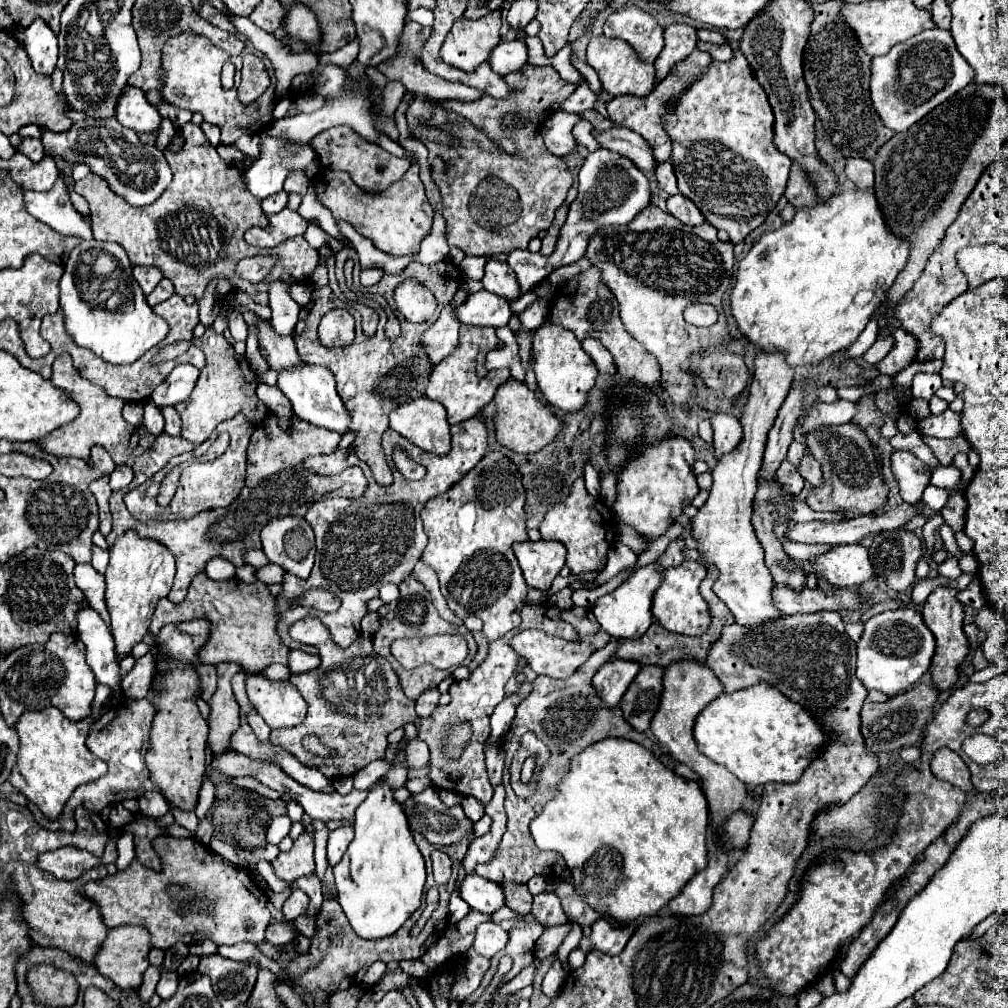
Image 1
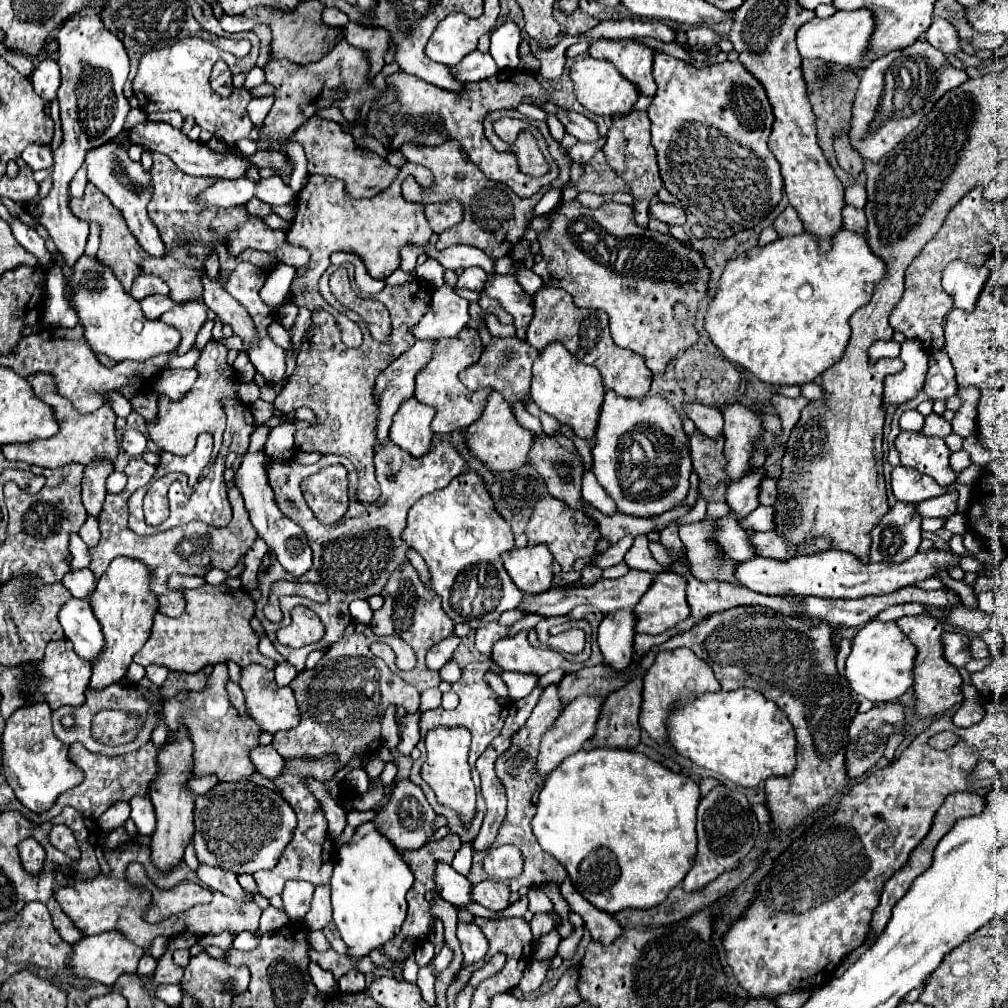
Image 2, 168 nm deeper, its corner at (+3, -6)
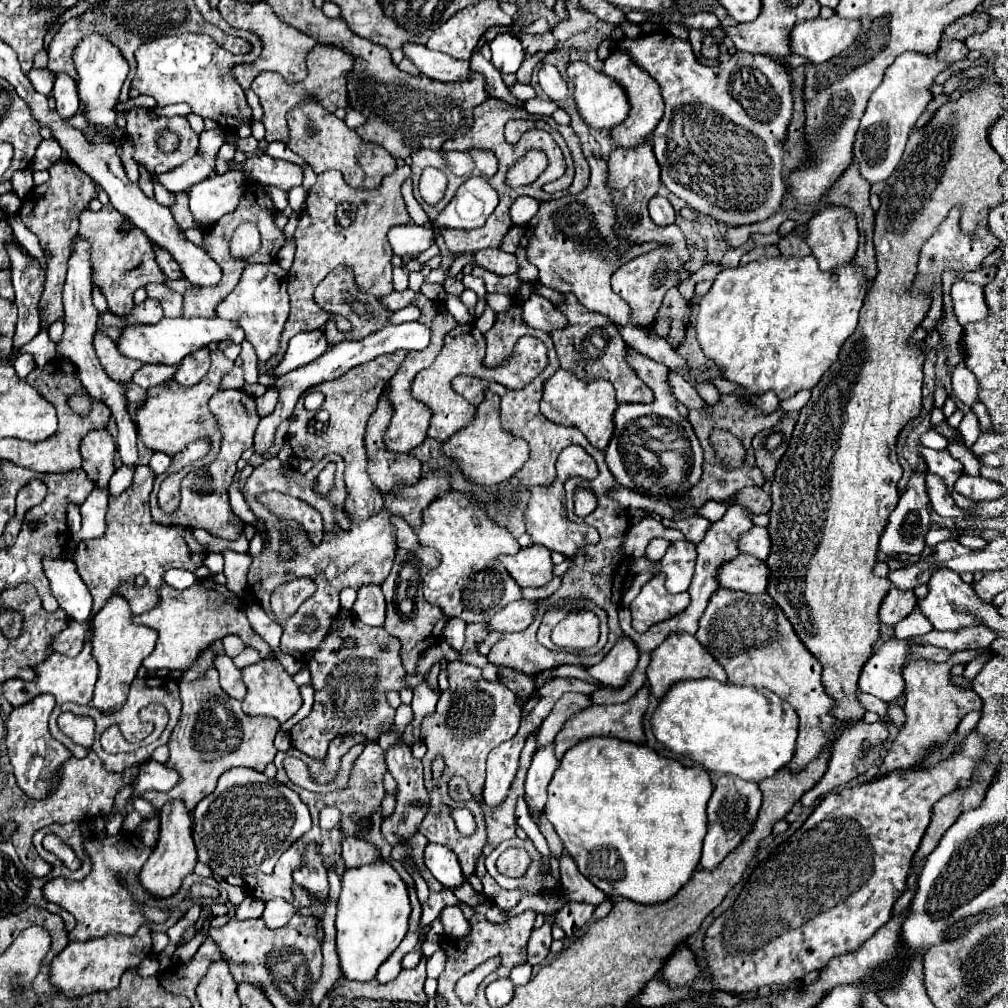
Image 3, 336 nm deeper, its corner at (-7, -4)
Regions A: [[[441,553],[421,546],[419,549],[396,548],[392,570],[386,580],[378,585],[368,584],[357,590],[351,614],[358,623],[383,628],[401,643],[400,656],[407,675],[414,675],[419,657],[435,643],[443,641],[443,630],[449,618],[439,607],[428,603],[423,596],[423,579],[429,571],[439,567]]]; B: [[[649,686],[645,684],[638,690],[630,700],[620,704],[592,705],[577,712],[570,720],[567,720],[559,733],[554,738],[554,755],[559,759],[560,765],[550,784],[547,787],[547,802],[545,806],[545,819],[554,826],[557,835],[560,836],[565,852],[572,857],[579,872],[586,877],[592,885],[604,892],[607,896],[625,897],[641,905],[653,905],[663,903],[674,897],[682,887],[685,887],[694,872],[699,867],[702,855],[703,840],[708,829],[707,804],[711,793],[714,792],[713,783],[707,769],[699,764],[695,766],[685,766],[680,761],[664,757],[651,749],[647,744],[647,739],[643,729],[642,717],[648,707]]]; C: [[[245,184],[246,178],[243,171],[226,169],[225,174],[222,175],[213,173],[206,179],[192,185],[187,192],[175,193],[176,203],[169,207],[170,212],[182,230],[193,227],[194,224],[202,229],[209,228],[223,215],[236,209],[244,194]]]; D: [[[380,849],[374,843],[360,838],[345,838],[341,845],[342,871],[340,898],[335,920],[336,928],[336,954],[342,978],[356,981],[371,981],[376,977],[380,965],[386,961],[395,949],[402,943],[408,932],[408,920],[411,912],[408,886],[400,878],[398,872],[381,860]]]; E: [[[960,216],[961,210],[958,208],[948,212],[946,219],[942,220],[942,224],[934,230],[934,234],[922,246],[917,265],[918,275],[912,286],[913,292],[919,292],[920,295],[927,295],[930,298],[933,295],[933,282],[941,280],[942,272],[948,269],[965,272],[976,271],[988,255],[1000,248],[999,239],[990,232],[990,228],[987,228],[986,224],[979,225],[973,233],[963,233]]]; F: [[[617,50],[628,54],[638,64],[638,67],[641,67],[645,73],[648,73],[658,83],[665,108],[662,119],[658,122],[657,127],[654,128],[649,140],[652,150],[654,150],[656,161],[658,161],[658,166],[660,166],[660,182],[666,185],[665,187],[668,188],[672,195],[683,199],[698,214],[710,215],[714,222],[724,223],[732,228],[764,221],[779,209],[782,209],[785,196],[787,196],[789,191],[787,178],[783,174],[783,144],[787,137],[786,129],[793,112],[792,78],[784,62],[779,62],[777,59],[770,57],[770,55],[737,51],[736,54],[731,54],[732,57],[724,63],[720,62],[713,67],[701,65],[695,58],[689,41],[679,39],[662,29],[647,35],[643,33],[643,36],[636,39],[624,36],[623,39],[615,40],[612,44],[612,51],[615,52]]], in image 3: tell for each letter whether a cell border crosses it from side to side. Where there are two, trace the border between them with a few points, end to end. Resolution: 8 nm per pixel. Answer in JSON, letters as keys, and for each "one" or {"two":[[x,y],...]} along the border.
{"A":{"two":[[379,586],[385,600],[383,627]]},"B":{"two":[[646,744],[604,735],[586,736],[576,742],[559,760]]},"C":{"two":[[187,192],[186,199],[189,211],[195,223]]},"D":{"two":[[380,860],[371,864],[342,869]]},"E":"one","F":"one"}

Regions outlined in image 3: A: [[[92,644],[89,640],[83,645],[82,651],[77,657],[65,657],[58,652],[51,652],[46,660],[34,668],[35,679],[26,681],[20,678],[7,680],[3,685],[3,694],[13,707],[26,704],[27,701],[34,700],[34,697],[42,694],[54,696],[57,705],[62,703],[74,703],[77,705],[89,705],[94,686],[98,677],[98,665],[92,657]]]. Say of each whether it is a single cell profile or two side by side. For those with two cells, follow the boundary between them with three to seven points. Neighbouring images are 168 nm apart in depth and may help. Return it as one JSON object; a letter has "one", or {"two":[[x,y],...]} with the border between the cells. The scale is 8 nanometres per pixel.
{"A":"one"}

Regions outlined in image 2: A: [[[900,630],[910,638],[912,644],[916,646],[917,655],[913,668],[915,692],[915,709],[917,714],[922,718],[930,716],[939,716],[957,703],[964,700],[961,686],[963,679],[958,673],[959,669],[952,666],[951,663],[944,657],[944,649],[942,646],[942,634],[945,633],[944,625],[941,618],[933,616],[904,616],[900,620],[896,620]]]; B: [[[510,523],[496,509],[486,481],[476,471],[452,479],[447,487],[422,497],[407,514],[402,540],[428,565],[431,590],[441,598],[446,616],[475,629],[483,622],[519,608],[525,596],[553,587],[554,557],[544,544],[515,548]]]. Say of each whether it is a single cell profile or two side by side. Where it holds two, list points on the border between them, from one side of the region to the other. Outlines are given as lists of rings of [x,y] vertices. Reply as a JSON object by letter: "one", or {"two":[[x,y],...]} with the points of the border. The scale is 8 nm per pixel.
{"A":"one","B":{"two":[[514,548],[507,550],[500,557],[500,561],[511,581],[525,595]]}}

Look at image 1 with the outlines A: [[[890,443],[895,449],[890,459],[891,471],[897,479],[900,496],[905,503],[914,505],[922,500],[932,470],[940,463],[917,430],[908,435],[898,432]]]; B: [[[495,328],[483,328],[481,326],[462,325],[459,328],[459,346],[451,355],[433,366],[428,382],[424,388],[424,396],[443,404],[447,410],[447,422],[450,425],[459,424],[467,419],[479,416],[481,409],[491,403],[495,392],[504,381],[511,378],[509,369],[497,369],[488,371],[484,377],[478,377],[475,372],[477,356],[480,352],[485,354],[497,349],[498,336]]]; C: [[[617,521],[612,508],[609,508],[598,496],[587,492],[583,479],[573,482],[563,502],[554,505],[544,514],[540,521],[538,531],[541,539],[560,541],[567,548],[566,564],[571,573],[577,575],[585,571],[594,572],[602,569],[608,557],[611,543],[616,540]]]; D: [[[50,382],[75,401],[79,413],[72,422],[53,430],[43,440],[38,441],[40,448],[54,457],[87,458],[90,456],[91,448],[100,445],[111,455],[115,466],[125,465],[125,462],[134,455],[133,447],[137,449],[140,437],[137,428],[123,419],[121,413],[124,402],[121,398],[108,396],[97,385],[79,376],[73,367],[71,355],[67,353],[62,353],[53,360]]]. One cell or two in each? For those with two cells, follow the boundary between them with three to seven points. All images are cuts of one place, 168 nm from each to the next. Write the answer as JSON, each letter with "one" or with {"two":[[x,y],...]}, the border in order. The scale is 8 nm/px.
{"A":{"two":[[895,450],[907,450],[918,457],[931,470]]},"B":"one","C":"one","D":"one"}

